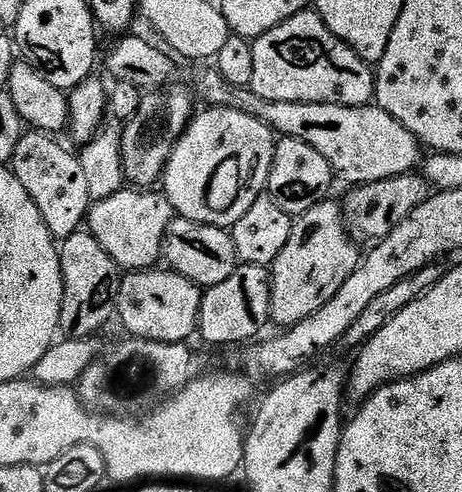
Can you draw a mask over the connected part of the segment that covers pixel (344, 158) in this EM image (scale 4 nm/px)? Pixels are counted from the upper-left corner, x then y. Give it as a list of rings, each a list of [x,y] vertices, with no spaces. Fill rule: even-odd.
[[[216,67],[198,69],[201,70],[193,77],[192,88],[200,100],[201,97],[205,100],[206,106],[243,111],[243,115],[251,115],[267,123],[274,134],[308,143],[315,147],[315,151],[319,151],[319,155],[323,155],[323,159],[327,159],[336,180],[346,181],[346,186],[370,185],[376,181],[412,173],[422,164],[421,142],[415,135],[411,135],[411,131],[407,131],[407,127],[399,123],[399,119],[387,115],[387,111],[383,111],[375,103],[347,107],[331,103],[272,101],[255,95],[252,88],[240,89],[235,87],[235,83],[227,83],[227,79],[223,79]]]

